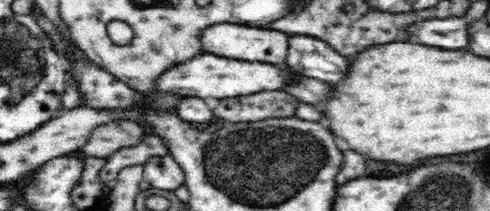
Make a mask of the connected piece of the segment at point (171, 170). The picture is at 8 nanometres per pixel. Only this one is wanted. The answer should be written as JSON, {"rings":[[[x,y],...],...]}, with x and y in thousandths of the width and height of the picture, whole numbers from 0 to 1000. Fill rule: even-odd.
{"rings":[[[347,730],[304,744],[292,806],[294,853],[320,900],[355,910],[378,872],[373,801]]]}

